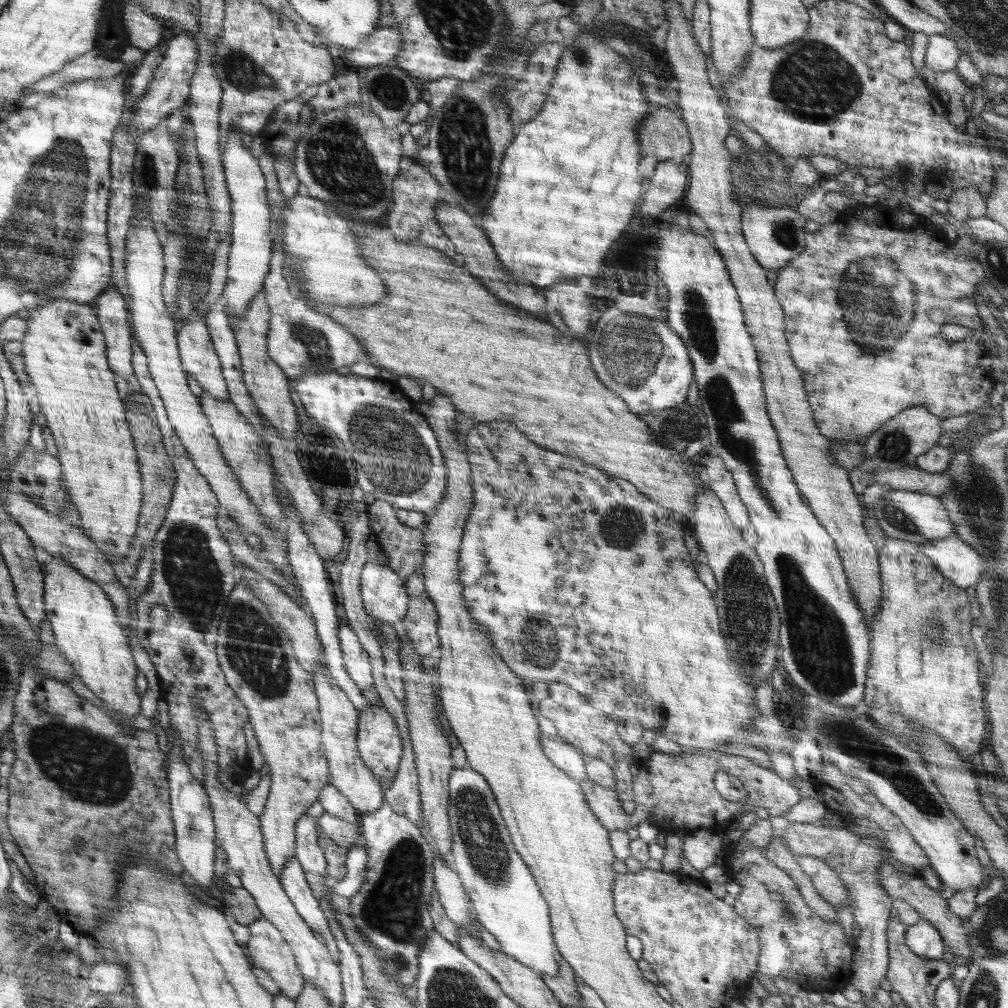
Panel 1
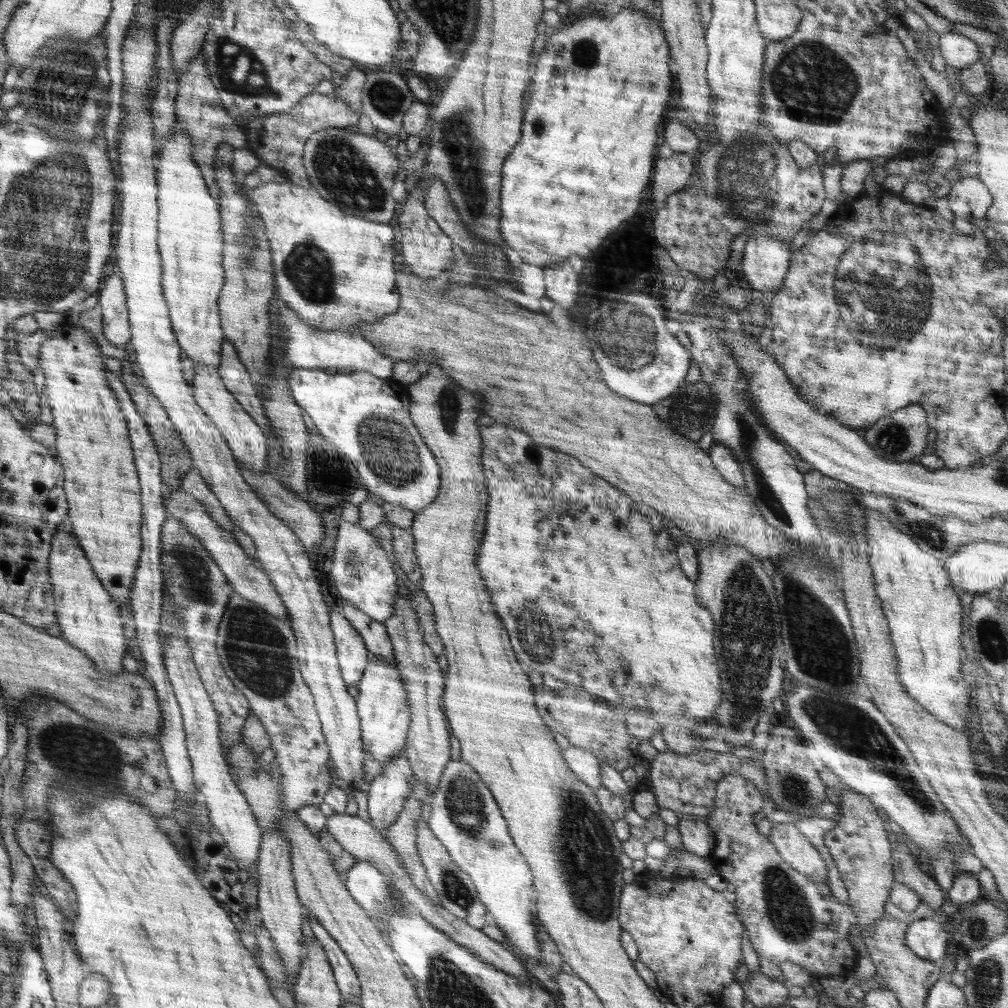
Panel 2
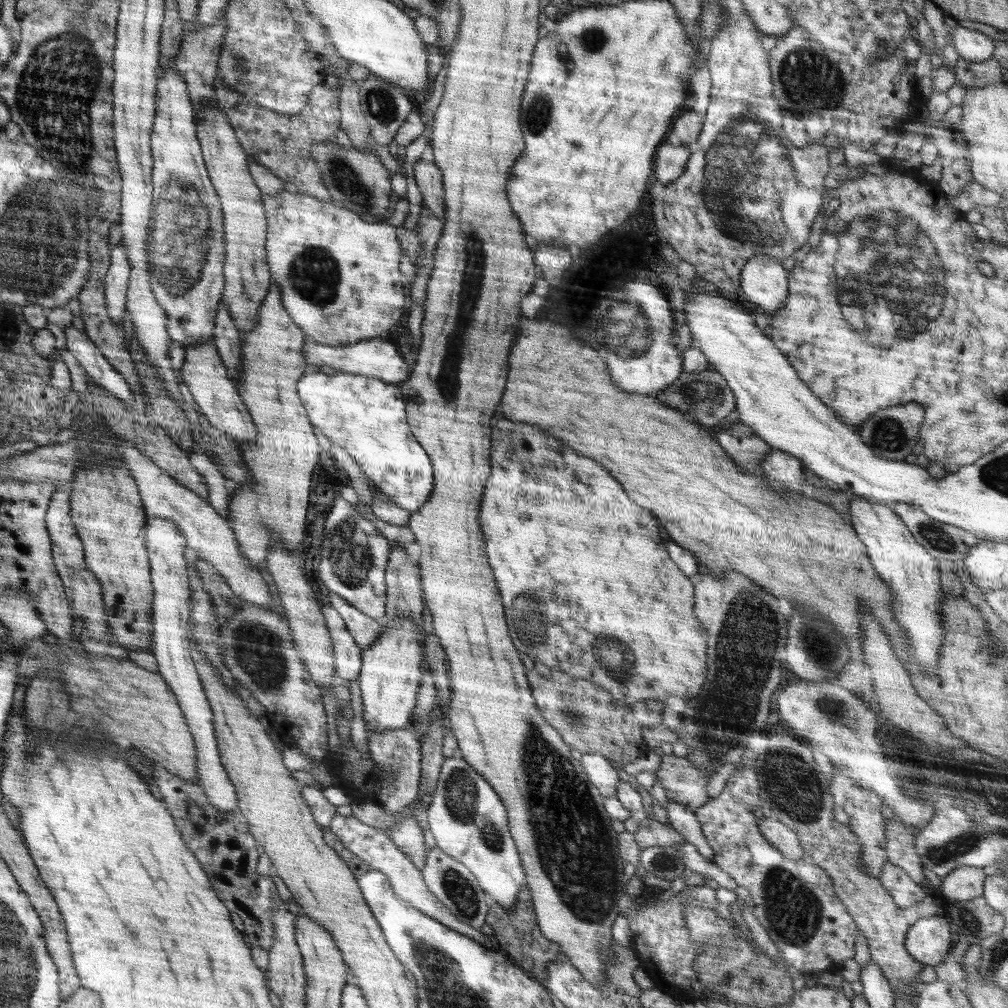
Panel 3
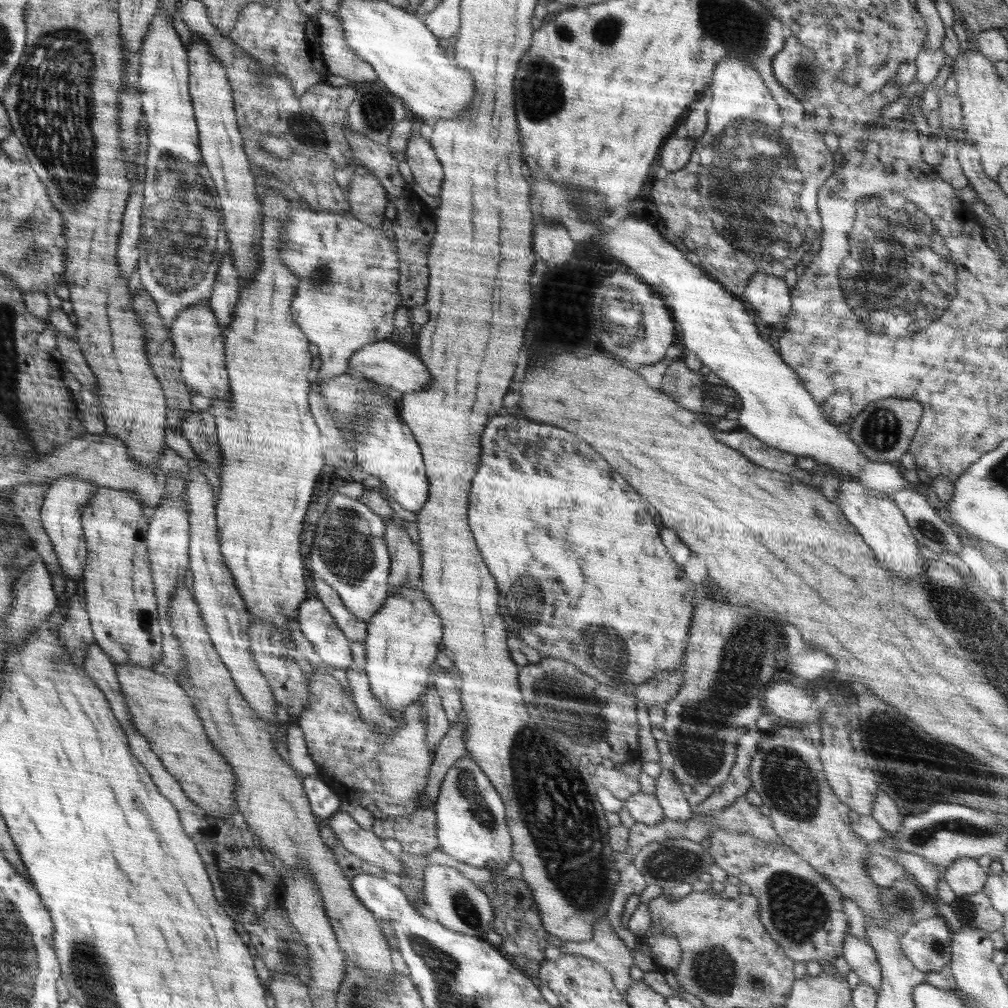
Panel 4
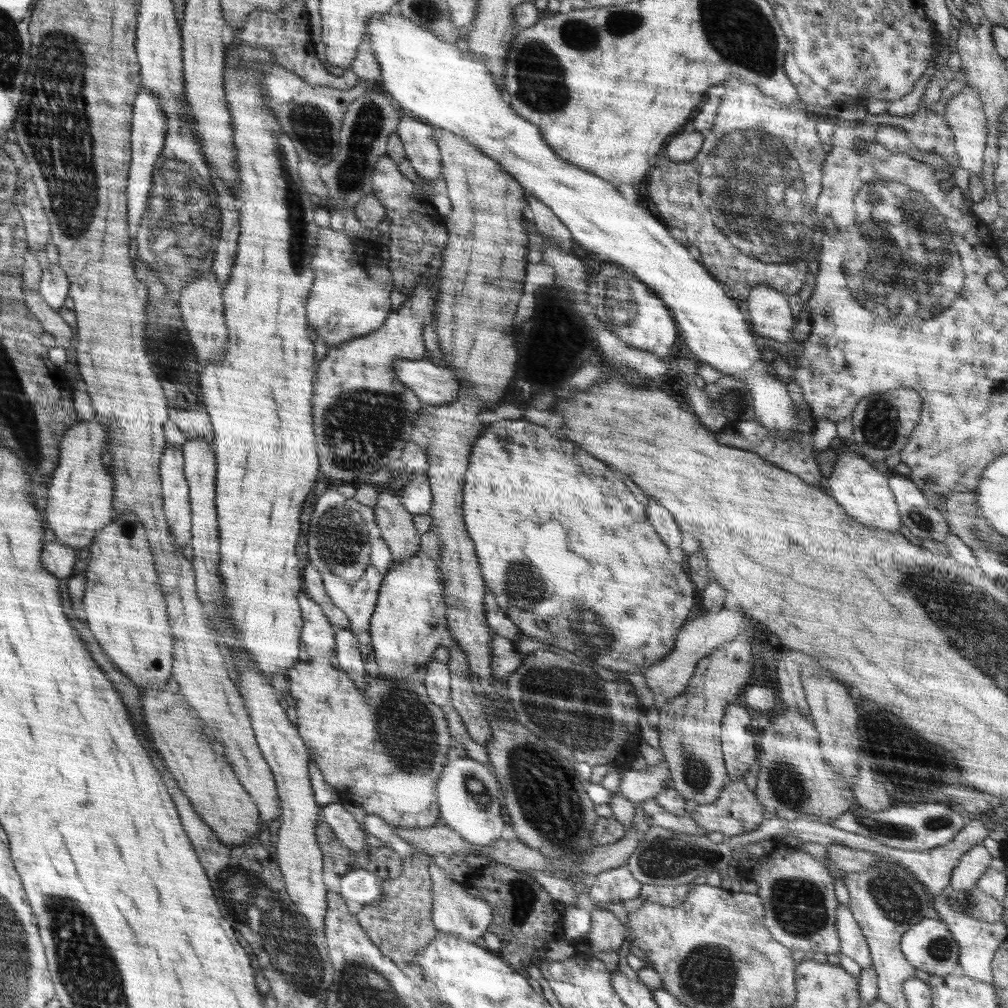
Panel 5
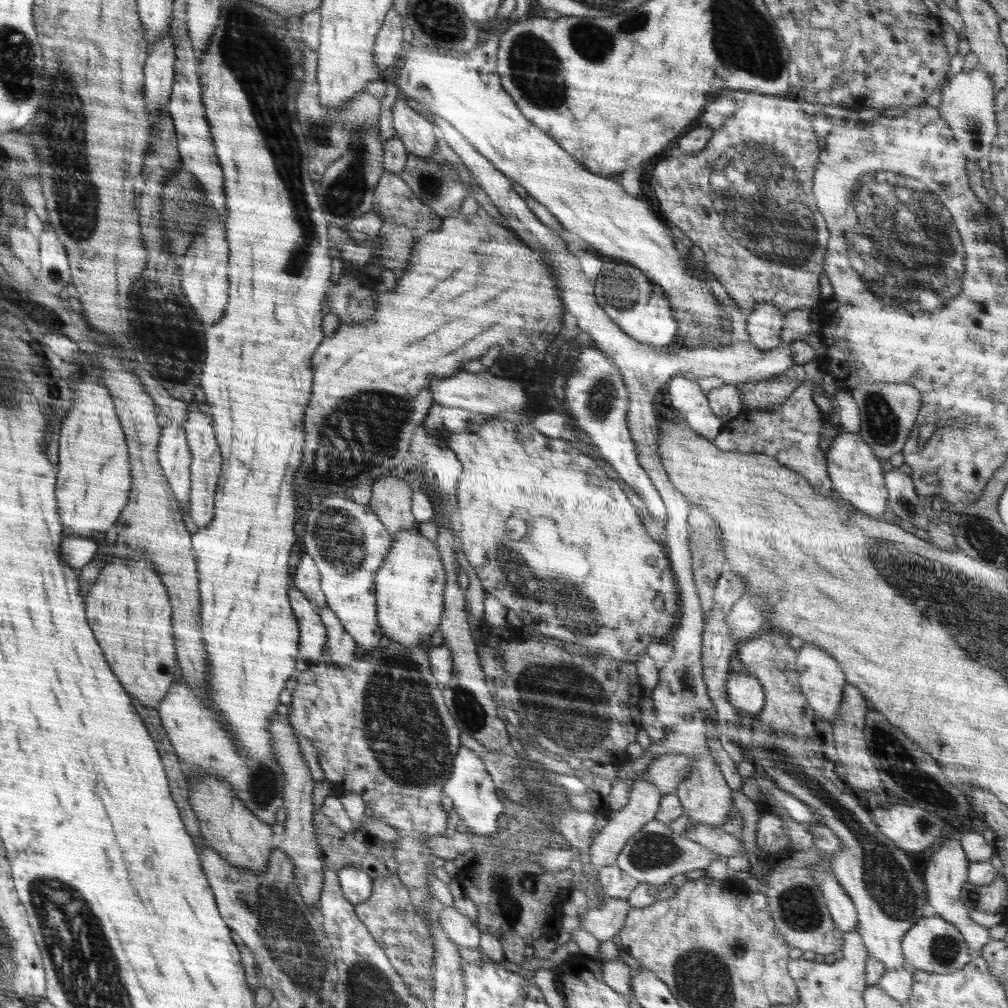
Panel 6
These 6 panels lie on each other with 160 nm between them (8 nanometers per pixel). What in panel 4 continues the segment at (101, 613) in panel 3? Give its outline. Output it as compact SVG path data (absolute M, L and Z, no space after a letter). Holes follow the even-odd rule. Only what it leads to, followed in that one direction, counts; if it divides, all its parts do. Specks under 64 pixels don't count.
M64 475L52 482L48 486L48 492L44 493L44 503L41 508L43 527L49 533L66 579L73 579L75 582L84 578L85 563L88 562L88 544L82 526L83 508L89 504L97 489L97 484L91 479Z

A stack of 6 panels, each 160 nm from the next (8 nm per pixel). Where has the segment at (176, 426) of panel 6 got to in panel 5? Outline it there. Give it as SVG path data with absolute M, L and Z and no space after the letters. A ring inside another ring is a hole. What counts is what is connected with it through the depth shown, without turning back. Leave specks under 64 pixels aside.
M170 445L165 449L161 462L165 516L178 544L186 547L190 542L190 498L189 482L184 478L184 448Z

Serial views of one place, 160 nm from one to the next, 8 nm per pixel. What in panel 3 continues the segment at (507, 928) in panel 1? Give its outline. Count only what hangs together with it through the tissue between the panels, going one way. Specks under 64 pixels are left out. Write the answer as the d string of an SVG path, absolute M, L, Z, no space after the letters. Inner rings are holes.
M462 757L446 758L442 763L437 788L432 794L432 801L427 809L427 819L437 847L470 869L491 902L496 902L505 909L513 910L520 886L527 884L520 850L516 850L516 846L514 846L502 800L494 792L489 781Z

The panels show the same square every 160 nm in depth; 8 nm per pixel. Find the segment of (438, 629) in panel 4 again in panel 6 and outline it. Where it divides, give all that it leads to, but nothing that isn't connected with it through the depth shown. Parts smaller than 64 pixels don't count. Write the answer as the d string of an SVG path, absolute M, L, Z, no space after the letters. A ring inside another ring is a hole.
M418 530L398 531L394 548L390 547L390 560L378 572L377 616L383 636L391 638L393 647L404 645L409 649L422 646L438 628L442 618L442 590L444 568L440 564L434 542L424 538Z

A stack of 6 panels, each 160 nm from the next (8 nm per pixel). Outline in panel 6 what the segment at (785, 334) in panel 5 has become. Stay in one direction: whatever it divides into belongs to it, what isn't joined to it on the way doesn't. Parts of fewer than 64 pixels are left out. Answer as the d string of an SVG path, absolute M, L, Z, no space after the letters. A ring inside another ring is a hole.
M763 302L747 317L749 342L758 350L766 351L782 344L781 332L786 316L778 306Z

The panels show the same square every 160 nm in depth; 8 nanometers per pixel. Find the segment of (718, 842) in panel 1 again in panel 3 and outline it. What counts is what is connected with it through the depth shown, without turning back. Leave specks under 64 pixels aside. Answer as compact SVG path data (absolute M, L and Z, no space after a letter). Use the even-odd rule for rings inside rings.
M669 802L666 811L670 826L674 827L685 838L686 843L696 846L703 858L712 862L714 853L703 835L695 811L690 811L684 805L674 804L674 802Z

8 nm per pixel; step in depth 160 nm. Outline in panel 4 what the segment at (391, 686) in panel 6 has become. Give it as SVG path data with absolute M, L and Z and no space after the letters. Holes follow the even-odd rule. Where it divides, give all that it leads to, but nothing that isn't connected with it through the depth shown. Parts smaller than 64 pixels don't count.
M316 669L314 675L307 674L310 682L310 704L302 711L299 728L307 744L308 754L319 765L321 779L333 790L341 801L356 803L372 813L375 818L408 816L419 808L418 796L427 786L431 764L436 752L432 752L426 742L427 720L422 720L420 698L402 711L402 722L398 722L398 732L394 736L378 736L361 718L360 710L346 694L342 684L330 674Z

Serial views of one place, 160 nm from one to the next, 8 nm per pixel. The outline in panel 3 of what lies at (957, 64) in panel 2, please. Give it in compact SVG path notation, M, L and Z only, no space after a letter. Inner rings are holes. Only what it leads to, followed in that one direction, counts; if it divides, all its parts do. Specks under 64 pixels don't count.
M958 24L956 28L952 29L952 33L954 48L962 58L982 62L993 55L995 40L983 32L967 29Z

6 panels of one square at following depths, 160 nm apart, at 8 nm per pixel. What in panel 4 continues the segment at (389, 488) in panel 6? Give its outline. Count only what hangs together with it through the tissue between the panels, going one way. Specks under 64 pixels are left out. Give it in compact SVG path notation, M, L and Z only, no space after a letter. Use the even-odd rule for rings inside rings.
M396 517L387 519L385 543L389 544L389 552L392 556L390 592L397 591L397 588L402 585L418 586L423 567L422 560L420 560L421 548L410 540L402 524L396 522Z

